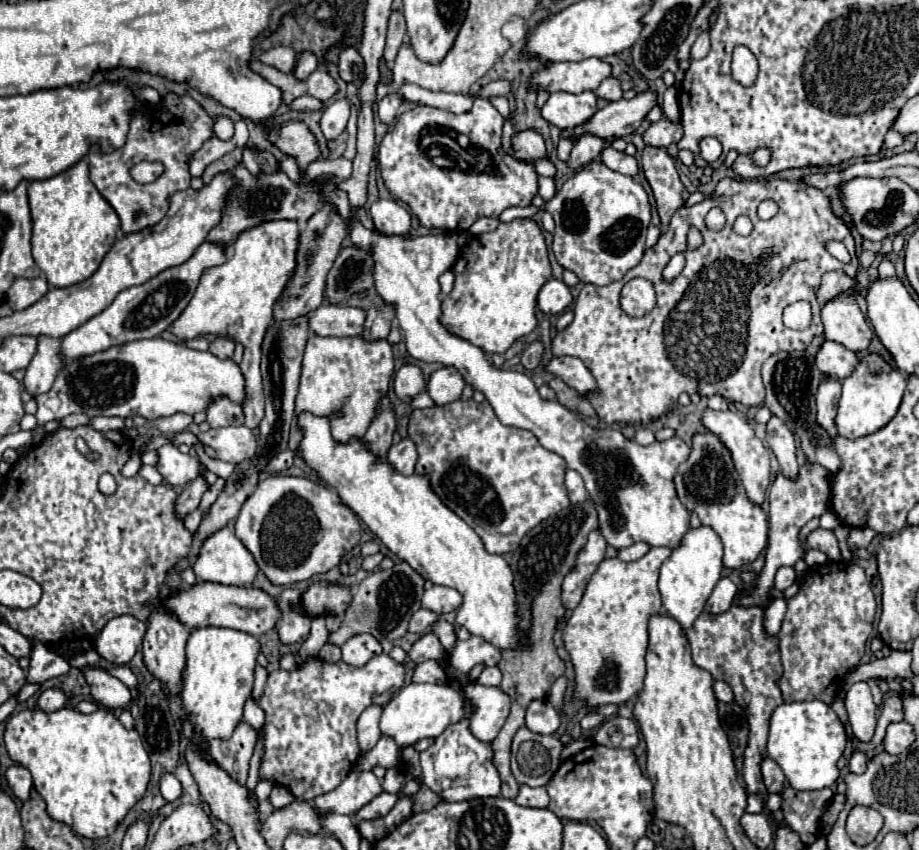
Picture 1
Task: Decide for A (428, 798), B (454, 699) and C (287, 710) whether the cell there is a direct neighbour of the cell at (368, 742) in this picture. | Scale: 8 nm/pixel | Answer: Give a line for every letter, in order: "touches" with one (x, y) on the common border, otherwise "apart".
A: apart
B: touches (379, 720)
C: touches (356, 724)

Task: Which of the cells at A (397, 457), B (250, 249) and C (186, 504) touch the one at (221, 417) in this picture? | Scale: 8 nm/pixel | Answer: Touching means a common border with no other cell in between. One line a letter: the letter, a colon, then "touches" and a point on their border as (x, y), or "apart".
A: apart
B: touches (243, 414)
C: apart

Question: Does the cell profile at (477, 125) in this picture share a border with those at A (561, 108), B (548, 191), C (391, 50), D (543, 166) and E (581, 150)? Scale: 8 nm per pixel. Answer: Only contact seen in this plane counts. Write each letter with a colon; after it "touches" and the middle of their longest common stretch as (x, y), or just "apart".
A: apart
B: touches (537, 185)
C: apart
D: touches (531, 166)
E: apart

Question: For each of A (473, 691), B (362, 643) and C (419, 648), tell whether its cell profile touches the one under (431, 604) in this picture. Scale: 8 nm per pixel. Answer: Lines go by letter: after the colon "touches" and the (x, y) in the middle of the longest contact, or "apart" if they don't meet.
A: apart
B: apart
C: apart

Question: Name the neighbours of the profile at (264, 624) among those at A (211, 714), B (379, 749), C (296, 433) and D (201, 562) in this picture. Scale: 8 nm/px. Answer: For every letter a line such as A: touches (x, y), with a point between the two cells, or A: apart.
A: touches (226, 627)
B: apart
C: apart
D: touches (224, 584)

